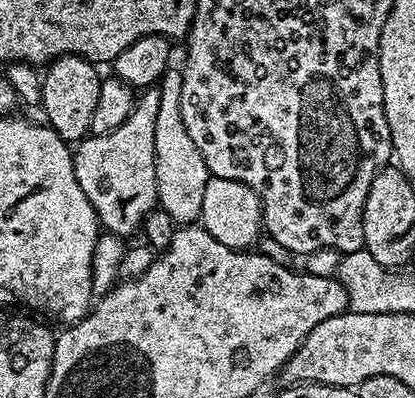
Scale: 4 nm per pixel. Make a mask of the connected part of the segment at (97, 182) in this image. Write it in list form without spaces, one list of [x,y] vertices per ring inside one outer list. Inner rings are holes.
[[[148,88],[135,99],[130,116],[118,128],[107,134],[92,134],[74,150],[74,172],[86,200],[96,213],[105,231],[112,234],[132,234],[141,229],[147,216],[157,209],[156,157],[154,156],[154,124],[158,120],[160,92]]]

